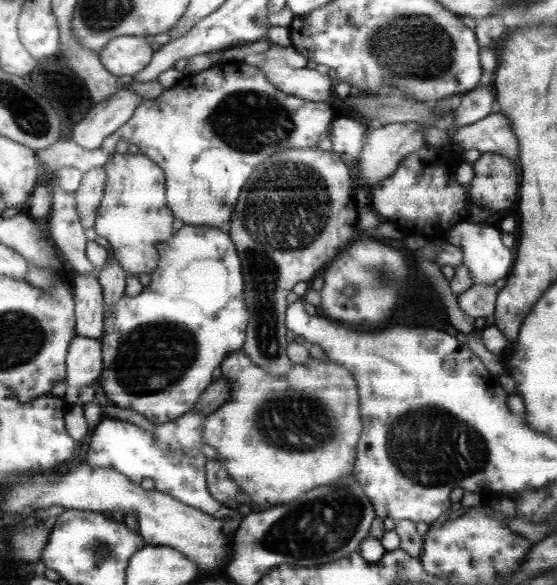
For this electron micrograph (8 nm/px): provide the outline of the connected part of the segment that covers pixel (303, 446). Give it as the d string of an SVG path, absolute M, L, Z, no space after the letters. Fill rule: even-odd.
M240 350L226 358L221 364L221 370L224 372L222 376L231 386L231 395L222 408L206 418L204 440L218 450L218 462L240 485L241 490L250 494L252 512L262 512L272 506L288 504L300 499L305 492L332 484L352 474L357 462L357 446L365 426L361 420L357 381L344 365L311 357L304 364L295 364L285 375L274 376Z

